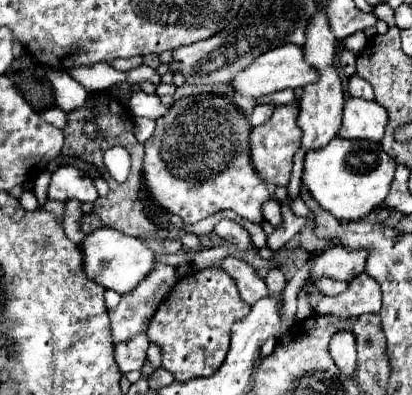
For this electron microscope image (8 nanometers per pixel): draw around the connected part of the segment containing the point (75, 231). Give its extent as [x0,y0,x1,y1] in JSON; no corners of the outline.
[63,199,85,245]

